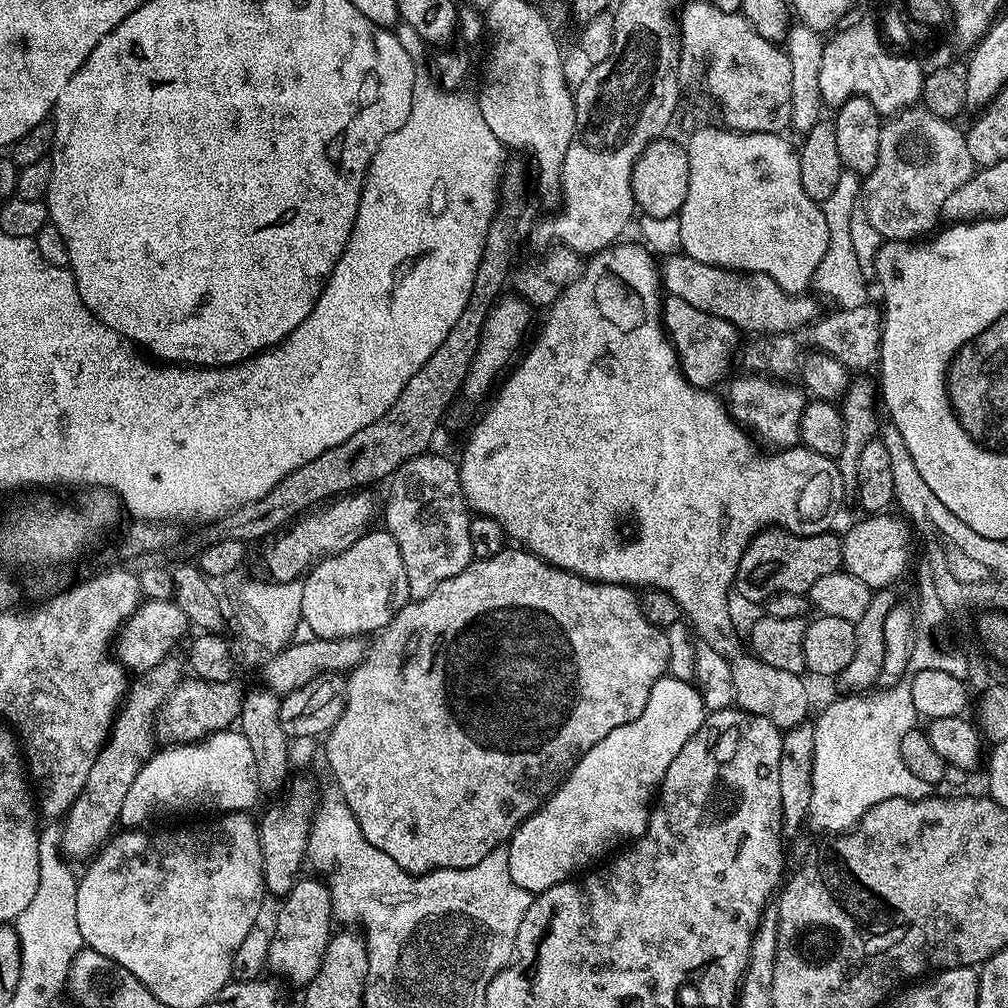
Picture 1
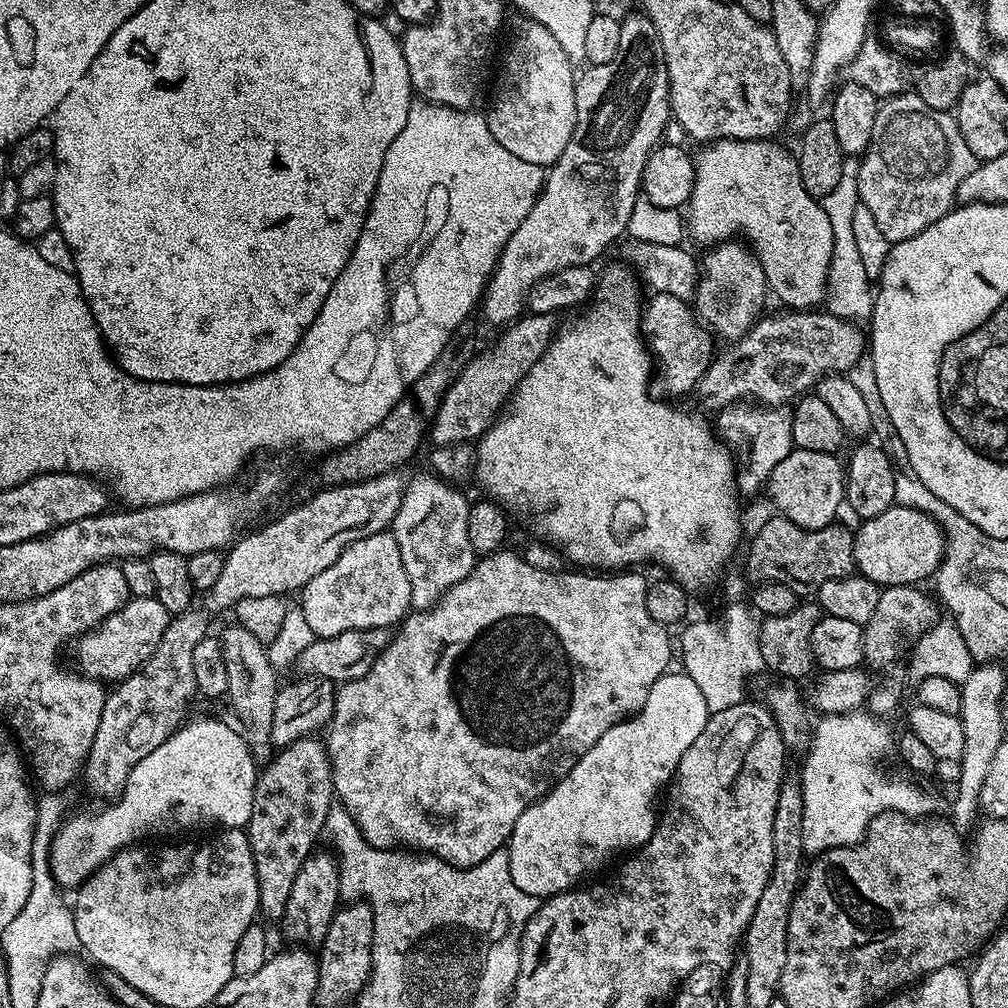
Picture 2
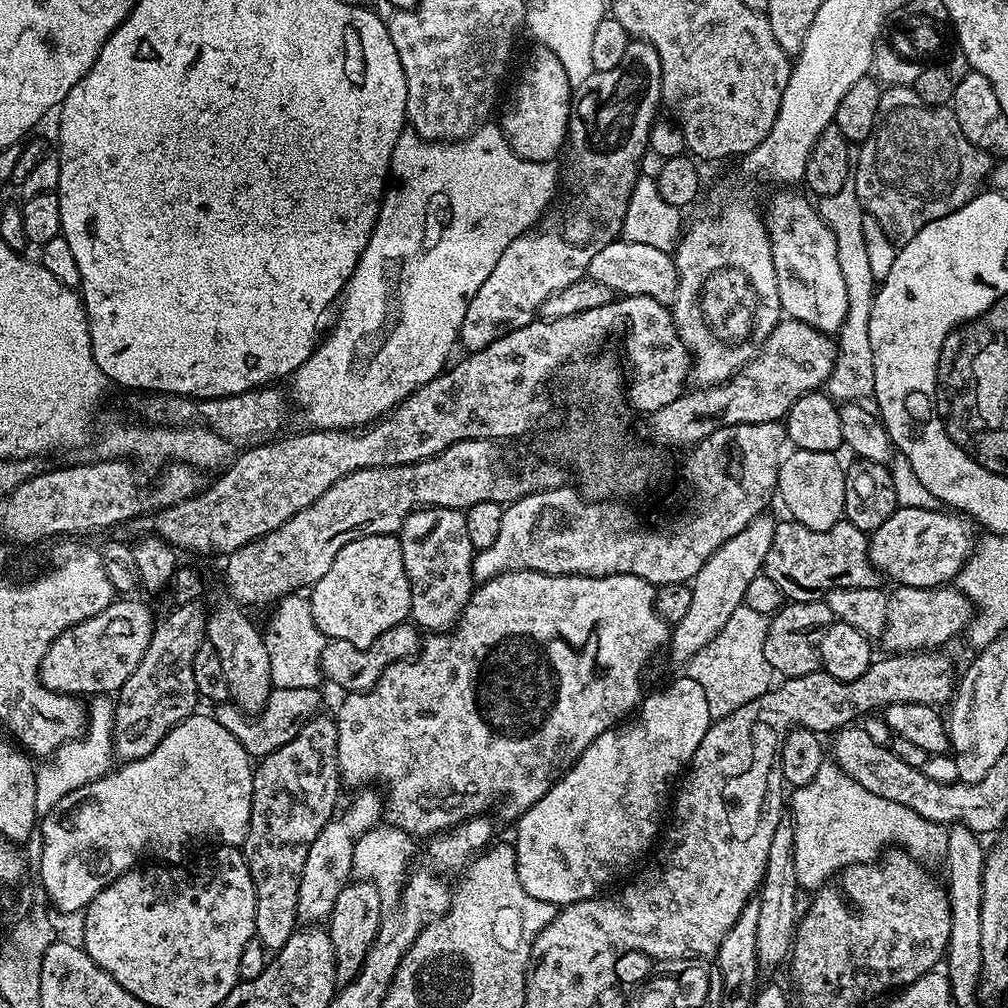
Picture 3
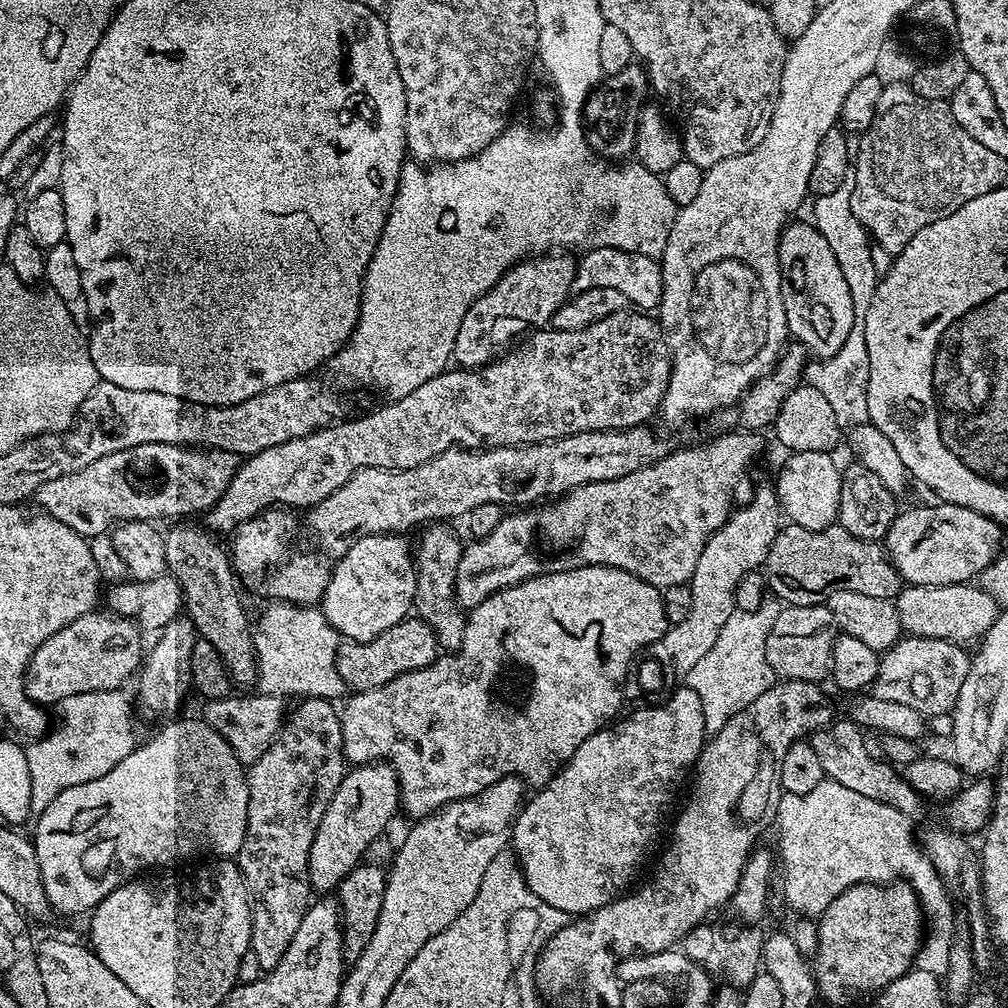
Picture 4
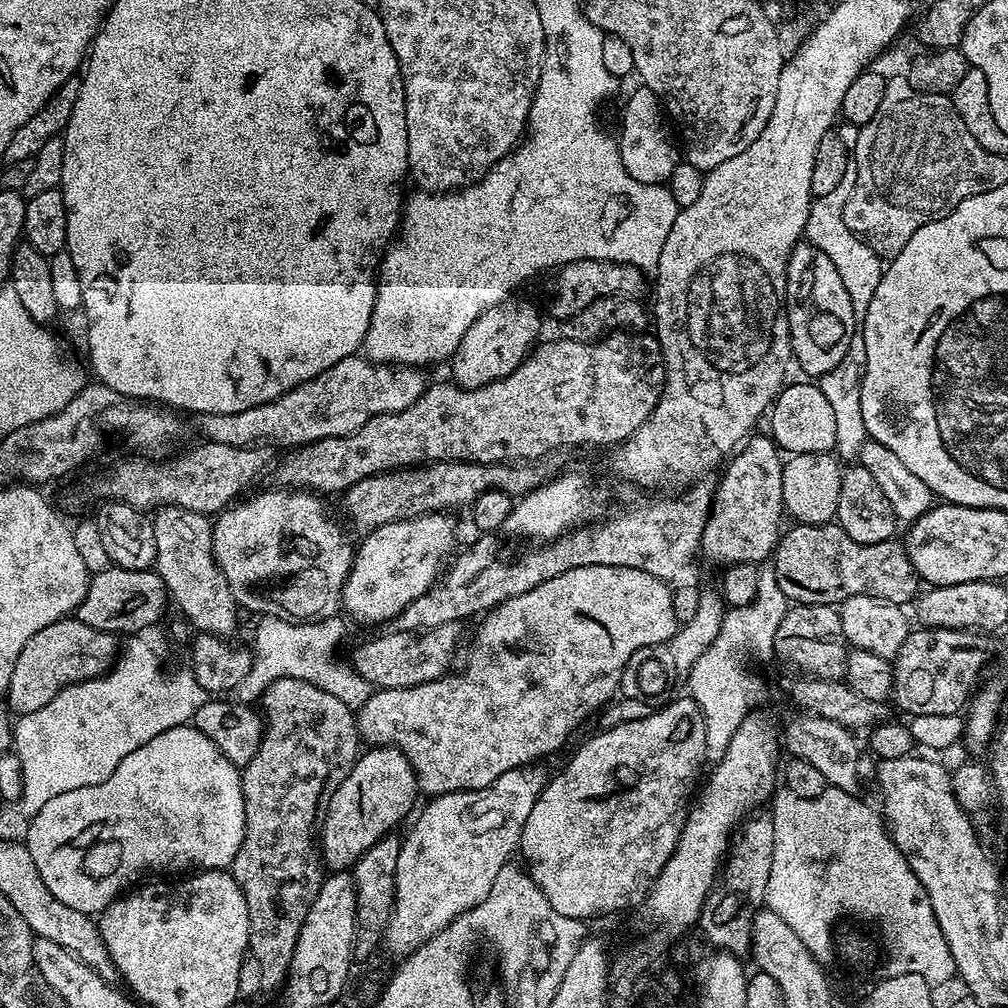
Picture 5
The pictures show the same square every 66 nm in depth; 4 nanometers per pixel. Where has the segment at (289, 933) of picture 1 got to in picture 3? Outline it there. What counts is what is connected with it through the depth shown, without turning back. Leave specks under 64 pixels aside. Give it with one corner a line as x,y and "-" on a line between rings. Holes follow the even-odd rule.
360,790
348,805
341,807
331,820
322,826
318,838
310,846
310,854
306,854
306,866
302,866
302,880
298,882
297,921
308,926
316,926
327,921
334,910
334,901
342,894
345,884
353,879
352,862
354,846
362,834
377,827
382,820
382,800
372,790

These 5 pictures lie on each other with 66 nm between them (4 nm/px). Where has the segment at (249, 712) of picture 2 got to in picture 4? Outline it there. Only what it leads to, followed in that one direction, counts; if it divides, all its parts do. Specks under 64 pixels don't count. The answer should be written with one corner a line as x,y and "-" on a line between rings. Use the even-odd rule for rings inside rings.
180,522
177,528
167,529
164,532
164,563
167,571
181,584
184,595
183,611
196,629
196,635
201,640
210,642
214,650
224,663
224,669
228,671
228,679
233,685
257,683
257,664
255,654
255,642
253,640
253,625
248,624
248,616
240,605
240,596
236,593
238,589
238,577
232,570
232,562
227,551
224,552
215,544
213,533
203,527
195,528
192,522

